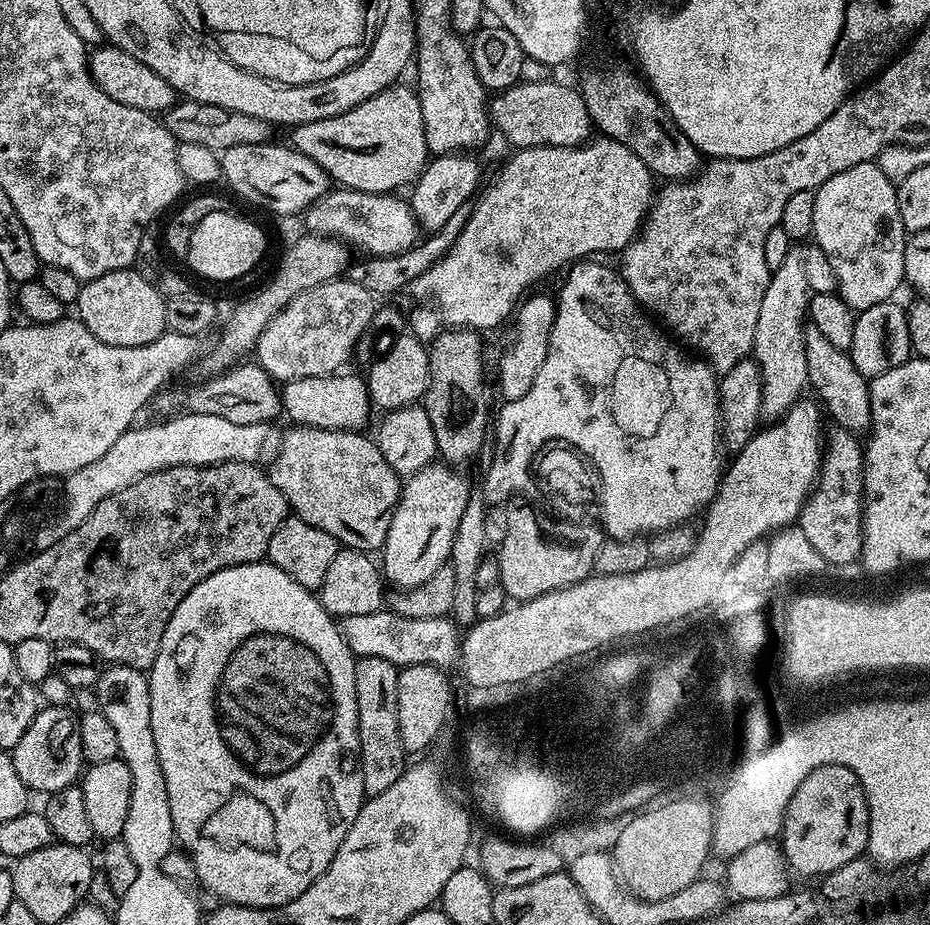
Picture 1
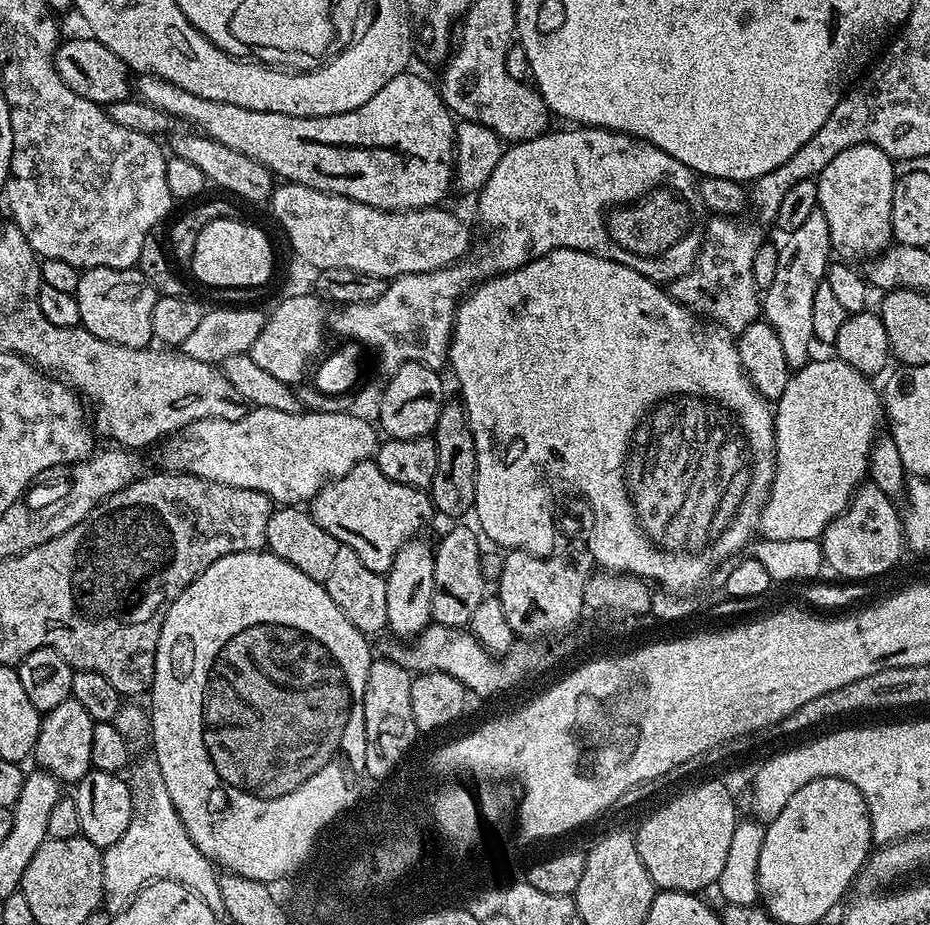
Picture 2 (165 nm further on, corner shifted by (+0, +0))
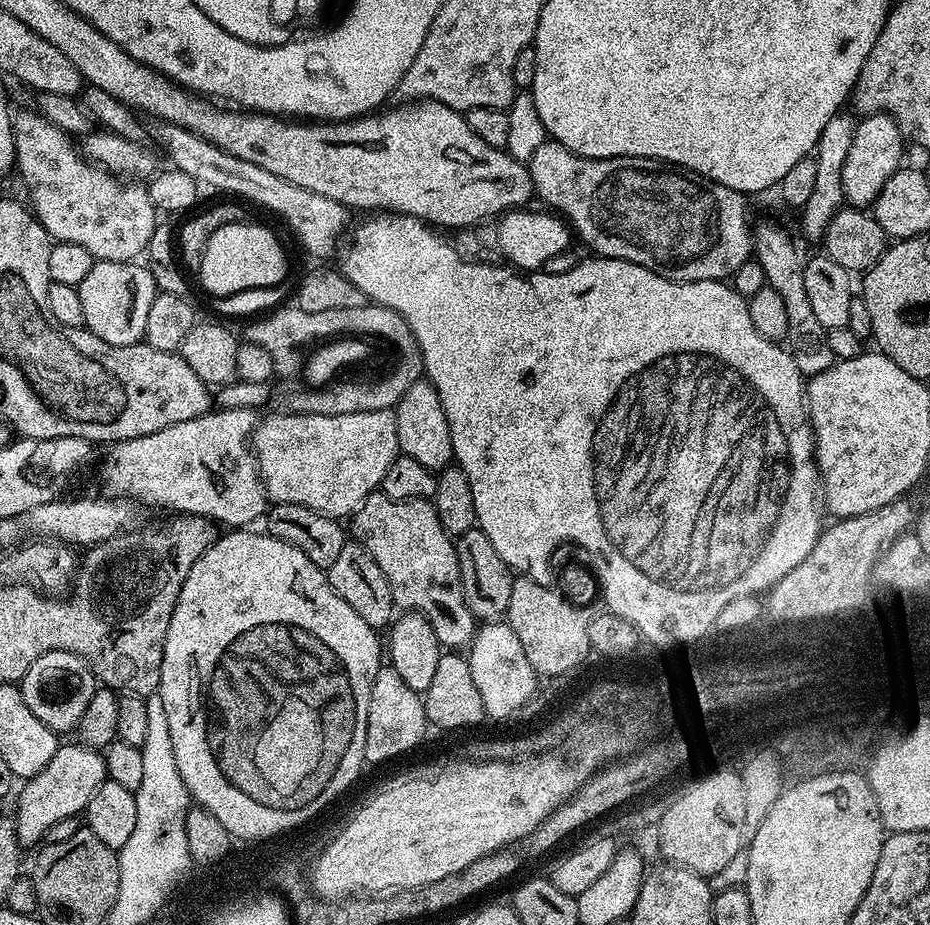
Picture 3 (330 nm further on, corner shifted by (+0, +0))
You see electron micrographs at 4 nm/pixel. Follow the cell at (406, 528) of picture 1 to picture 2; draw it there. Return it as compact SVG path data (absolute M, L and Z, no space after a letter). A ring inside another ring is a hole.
M424 538L408 540L398 550L390 570L386 573L386 618L388 619L387 631L393 632L396 638L411 638L419 634L423 628L433 623L432 618L432 591L436 588L436 566L434 548L424 541Z

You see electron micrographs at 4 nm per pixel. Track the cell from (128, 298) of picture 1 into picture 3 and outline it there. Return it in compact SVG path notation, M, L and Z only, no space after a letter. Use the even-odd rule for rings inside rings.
M98 260L93 263L90 274L82 278L78 285L80 297L82 298L82 314L84 315L84 327L92 332L102 342L110 342L110 346L130 346L143 341L146 330L146 317L150 315L150 306L154 303L157 288L151 271L140 262L110 262L109 260Z

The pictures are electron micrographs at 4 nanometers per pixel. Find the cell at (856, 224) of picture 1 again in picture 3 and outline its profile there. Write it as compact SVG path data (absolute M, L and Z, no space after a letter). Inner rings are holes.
M882 112L863 117L854 130L850 150L846 150L846 162L842 165L842 190L845 201L851 207L867 209L876 201L878 190L886 186L886 178L902 167L906 141L898 126Z

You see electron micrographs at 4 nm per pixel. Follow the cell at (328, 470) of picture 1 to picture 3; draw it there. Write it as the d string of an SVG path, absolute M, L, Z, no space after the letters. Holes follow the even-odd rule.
M374 491L366 497L364 504L351 517L350 532L355 543L361 544L378 562L378 570L386 574L386 582L392 587L392 602L404 612L420 612L432 623L434 634L441 646L448 650L460 650L472 643L478 621L466 606L462 578L458 566L458 554L453 537L442 526L431 500L395 500L382 491Z

